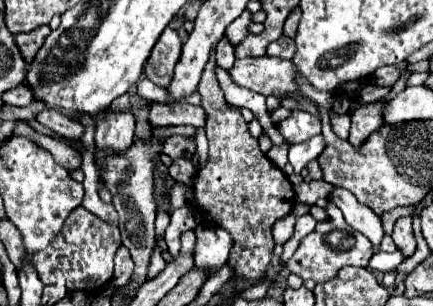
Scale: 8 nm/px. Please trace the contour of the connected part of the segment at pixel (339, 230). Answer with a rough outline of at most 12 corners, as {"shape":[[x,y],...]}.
{"shape":[[331,205],[285,267],[329,281],[367,267],[373,247]]}

